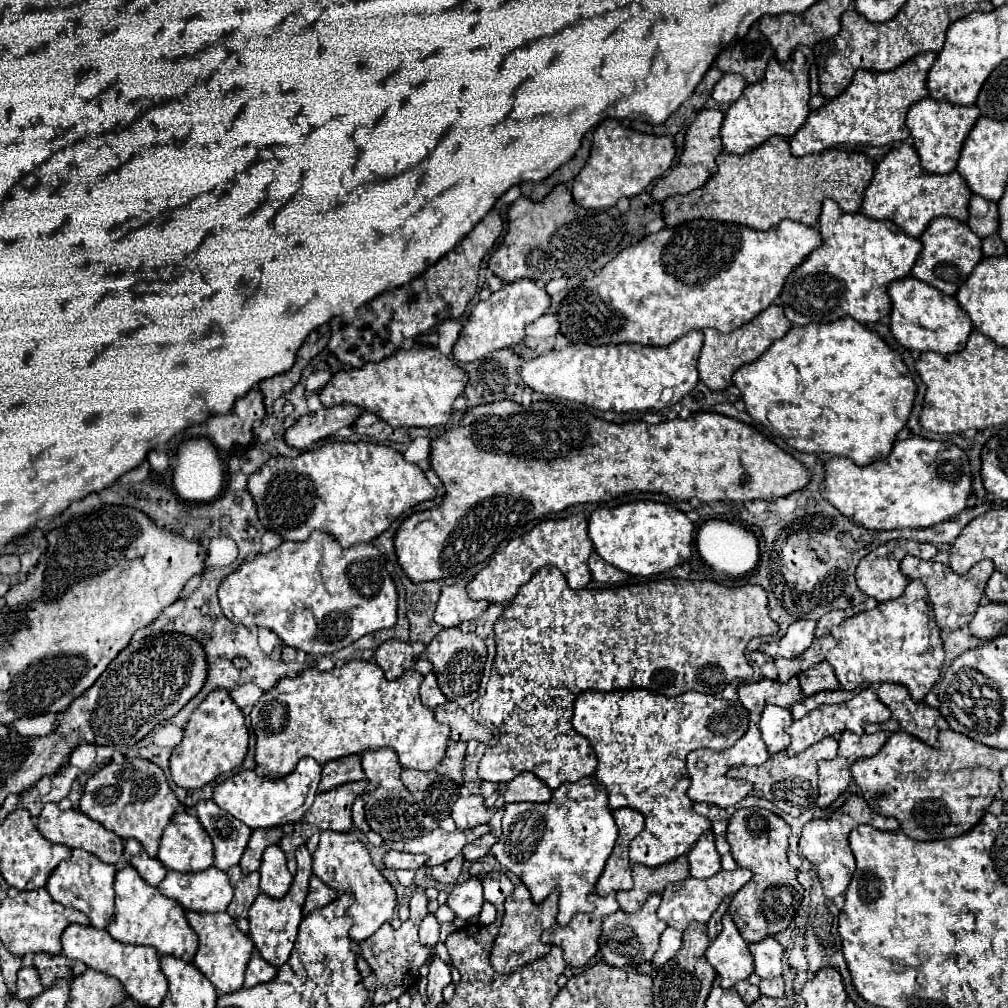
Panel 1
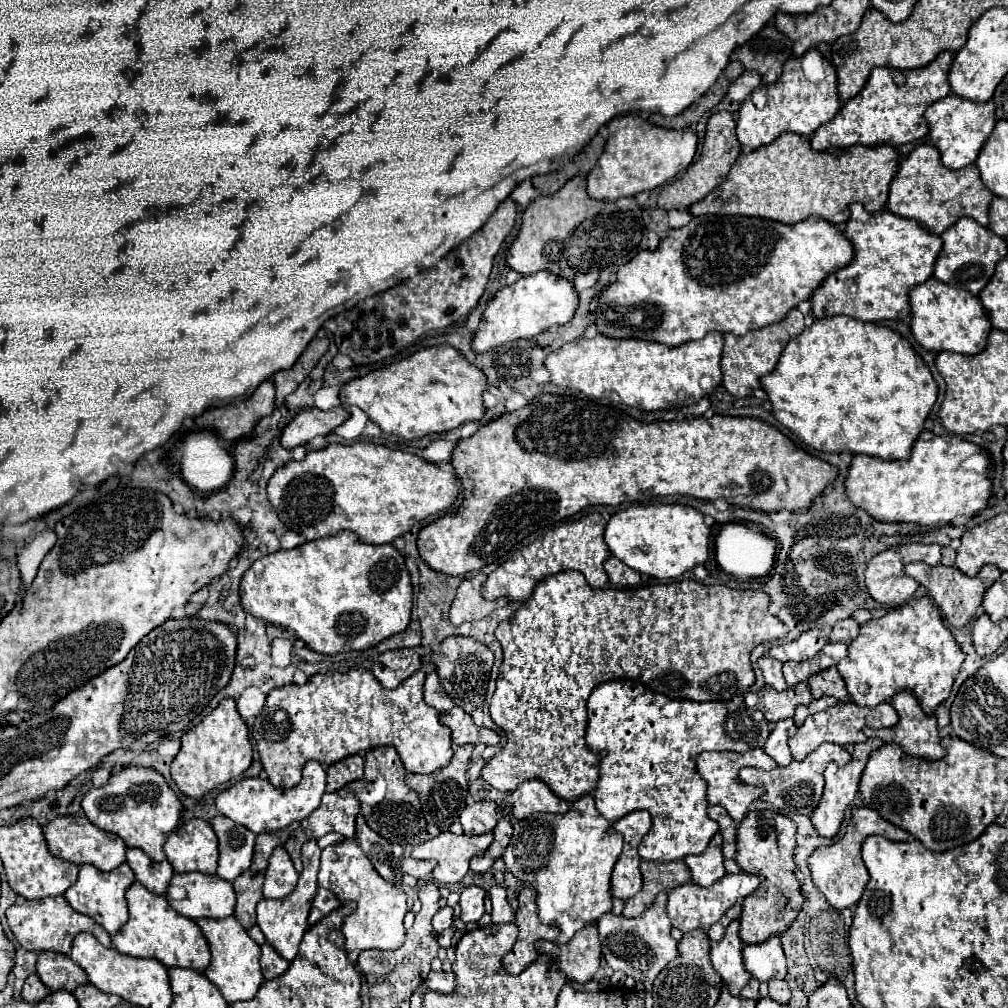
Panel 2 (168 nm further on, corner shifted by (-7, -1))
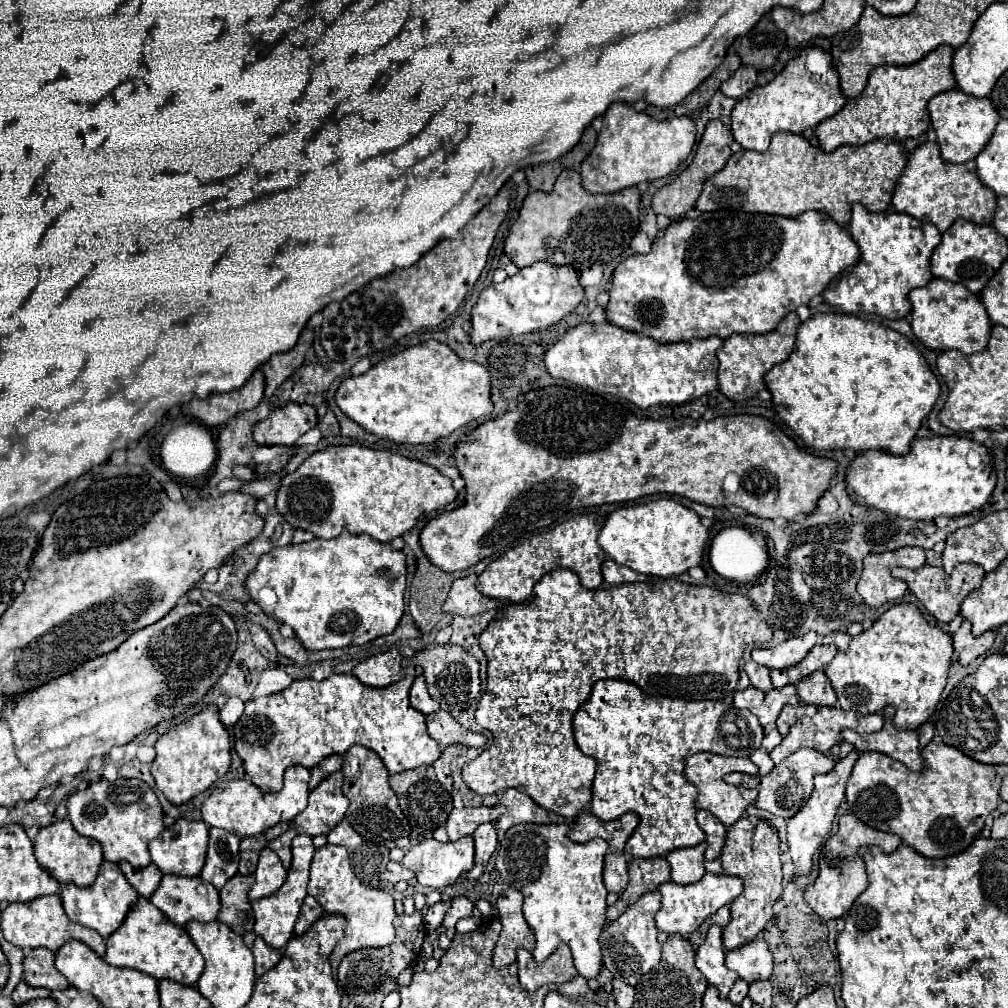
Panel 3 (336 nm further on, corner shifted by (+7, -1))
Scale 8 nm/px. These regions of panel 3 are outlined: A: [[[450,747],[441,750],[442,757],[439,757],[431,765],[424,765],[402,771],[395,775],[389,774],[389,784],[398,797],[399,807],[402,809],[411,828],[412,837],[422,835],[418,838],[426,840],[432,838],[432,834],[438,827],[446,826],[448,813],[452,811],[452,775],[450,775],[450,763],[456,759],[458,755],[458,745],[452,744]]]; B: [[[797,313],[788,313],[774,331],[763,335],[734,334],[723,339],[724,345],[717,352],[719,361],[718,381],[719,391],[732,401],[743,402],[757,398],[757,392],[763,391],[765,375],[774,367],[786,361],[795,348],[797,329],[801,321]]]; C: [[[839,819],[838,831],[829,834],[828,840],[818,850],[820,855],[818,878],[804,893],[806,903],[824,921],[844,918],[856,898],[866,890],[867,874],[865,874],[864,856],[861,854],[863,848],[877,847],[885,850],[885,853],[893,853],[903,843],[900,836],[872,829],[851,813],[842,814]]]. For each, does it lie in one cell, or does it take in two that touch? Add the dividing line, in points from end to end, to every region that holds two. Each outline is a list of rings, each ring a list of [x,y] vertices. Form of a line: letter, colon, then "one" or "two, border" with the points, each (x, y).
A: one
B: one
C: one

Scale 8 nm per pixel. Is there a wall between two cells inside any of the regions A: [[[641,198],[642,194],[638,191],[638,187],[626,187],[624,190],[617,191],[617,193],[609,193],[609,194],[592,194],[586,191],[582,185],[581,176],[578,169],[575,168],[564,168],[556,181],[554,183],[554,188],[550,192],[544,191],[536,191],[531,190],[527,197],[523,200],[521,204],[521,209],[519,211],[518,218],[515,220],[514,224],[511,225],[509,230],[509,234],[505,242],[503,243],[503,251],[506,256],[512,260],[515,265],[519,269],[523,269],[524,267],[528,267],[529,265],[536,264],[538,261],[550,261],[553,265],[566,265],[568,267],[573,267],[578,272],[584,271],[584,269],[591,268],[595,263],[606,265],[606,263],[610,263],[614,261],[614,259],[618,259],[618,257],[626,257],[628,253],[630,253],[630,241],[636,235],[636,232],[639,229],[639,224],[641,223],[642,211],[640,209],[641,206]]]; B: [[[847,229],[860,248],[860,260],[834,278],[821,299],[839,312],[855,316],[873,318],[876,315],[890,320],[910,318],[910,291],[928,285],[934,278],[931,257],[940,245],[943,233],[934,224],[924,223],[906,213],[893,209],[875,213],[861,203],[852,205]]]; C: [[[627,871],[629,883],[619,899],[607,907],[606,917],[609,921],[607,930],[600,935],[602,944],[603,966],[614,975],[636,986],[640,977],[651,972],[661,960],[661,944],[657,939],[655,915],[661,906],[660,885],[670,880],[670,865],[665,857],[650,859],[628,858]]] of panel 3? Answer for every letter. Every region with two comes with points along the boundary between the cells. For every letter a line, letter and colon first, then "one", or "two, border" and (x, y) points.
A: one
B: one
C: two, border (658, 890), (645, 892), (619, 916), (609, 922)

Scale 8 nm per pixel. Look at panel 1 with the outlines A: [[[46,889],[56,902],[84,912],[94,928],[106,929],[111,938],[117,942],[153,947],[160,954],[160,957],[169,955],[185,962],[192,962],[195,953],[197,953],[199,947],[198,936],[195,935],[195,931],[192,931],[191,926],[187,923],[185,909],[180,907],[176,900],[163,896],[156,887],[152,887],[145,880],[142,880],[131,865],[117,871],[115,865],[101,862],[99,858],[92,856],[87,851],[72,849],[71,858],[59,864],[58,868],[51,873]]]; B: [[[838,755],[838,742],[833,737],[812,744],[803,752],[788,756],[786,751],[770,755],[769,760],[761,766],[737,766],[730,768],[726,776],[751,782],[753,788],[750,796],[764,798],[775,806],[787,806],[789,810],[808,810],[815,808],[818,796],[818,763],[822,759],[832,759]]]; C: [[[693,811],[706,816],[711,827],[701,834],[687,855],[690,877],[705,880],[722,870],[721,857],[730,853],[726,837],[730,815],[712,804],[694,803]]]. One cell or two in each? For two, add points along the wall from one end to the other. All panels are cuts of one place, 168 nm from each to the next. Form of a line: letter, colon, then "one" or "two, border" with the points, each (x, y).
A: two, border (117, 871), (114, 875), (113, 883), (113, 913), (106, 928)
B: one
C: two, border (709, 829), (712, 831), (715, 849), (721, 856)

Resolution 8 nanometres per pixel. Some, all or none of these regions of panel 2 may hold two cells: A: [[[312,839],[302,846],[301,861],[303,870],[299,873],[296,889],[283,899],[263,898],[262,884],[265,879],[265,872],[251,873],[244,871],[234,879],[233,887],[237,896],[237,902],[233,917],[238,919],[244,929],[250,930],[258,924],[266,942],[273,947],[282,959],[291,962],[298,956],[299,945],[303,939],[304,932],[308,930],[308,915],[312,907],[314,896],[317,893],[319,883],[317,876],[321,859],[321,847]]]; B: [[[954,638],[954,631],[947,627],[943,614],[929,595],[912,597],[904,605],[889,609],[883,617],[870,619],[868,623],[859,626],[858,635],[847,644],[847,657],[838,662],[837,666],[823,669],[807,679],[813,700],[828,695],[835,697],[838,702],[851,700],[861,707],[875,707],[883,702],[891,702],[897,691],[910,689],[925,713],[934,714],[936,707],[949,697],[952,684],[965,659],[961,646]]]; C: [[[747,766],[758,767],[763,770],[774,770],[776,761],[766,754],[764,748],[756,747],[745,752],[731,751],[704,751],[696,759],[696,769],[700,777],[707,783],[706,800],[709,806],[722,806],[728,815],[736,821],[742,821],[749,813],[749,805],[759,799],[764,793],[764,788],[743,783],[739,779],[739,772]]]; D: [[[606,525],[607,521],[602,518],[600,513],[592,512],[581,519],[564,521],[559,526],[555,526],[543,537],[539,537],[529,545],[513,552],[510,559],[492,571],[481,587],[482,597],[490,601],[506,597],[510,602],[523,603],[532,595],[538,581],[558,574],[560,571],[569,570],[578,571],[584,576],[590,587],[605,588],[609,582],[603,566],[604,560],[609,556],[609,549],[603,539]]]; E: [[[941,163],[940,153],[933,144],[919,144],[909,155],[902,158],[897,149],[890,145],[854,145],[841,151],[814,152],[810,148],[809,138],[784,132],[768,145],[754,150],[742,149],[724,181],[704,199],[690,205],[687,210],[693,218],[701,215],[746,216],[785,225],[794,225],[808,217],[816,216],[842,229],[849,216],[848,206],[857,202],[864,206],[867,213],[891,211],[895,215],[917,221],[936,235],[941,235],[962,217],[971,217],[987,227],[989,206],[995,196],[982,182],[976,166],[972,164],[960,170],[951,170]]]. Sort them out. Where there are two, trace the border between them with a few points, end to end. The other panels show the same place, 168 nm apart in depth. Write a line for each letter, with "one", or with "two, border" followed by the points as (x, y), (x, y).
A: two, border (262, 897), (255, 905), (257, 923)
B: two, border (837, 666), (845, 689), (851, 699)
C: one
D: one
E: two, border (901, 158), (889, 182), (888, 194), (884, 204), (885, 209)

